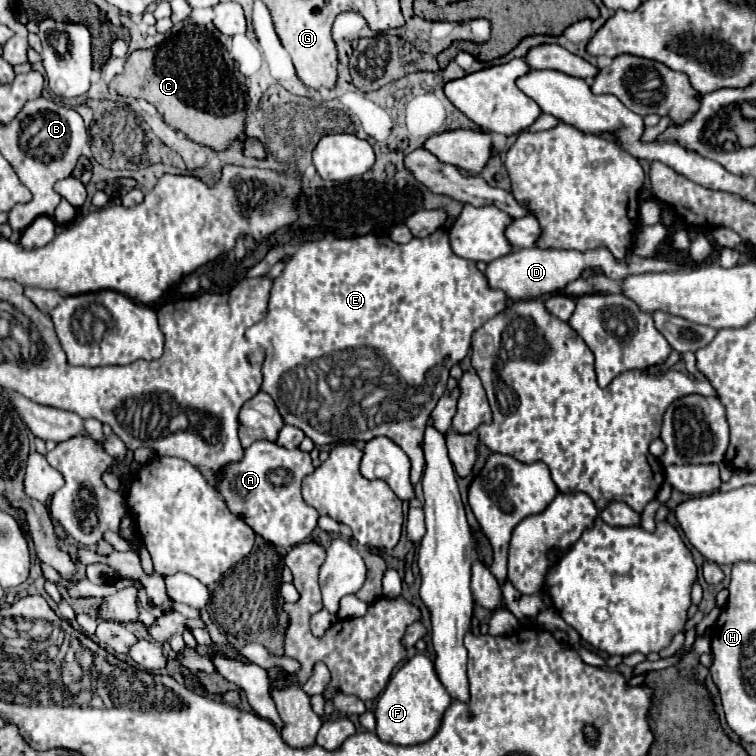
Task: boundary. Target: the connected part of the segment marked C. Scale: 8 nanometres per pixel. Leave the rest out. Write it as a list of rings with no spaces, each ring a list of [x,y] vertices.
[[[186,24],[178,34],[172,34],[162,44],[148,50],[134,50],[126,60],[124,72],[114,78],[112,88],[122,96],[152,102],[172,128],[182,130],[198,144],[226,150],[234,142],[244,142],[244,156],[258,160],[264,160],[266,156],[260,140],[244,136],[248,98],[246,76],[236,68],[226,48],[206,28]]]

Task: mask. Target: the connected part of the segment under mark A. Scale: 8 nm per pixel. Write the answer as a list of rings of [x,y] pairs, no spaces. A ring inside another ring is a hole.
[[[258,440],[244,448],[242,460],[228,464],[220,484],[216,484],[218,494],[226,502],[228,510],[236,516],[244,516],[244,522],[266,542],[274,546],[296,546],[304,542],[318,520],[318,512],[304,502],[300,482],[304,476],[314,472],[314,464],[308,452],[298,448],[286,450],[268,440]],[[280,468],[280,470],[278,470]]]

